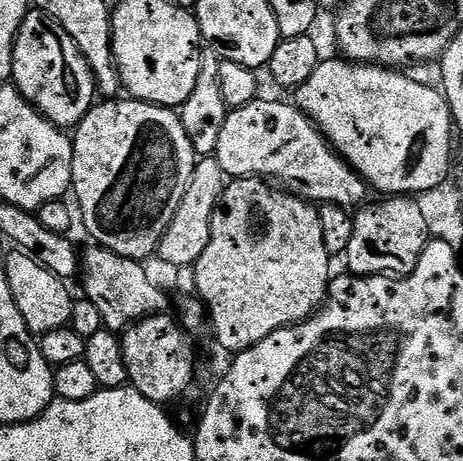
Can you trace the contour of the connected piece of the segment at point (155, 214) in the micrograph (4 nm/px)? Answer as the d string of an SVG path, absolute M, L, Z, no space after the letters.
M105 99L100 103L94 104L89 113L76 126L73 138L73 187L72 196L77 196L75 200L76 208L79 210L79 221L85 224L85 229L94 237L96 244L102 249L109 249L113 253L123 255L132 261L142 263L148 262L148 257L158 252L161 247L161 240L167 231L167 227L171 227L171 219L175 219L175 215L179 211L179 203L183 203L183 195L187 195L187 187L191 187L191 179L193 172L198 163L198 156L193 152L191 147L191 139L187 139L187 131L183 131L183 123L181 122L181 114L176 108L166 107L163 105L152 105L146 101L135 101L132 99Z

